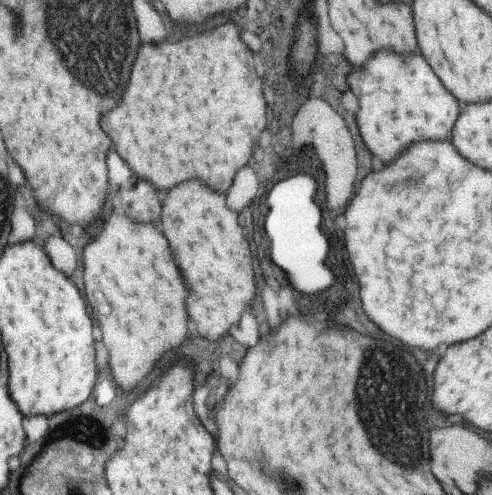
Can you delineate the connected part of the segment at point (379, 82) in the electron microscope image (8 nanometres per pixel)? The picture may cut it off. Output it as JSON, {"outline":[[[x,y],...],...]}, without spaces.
{"outline":[[[378,52],[366,68],[358,68],[348,78],[360,104],[356,122],[364,144],[384,164],[394,162],[410,144],[420,140],[452,140],[462,106],[432,70],[420,54],[414,58],[404,58],[392,52]]]}

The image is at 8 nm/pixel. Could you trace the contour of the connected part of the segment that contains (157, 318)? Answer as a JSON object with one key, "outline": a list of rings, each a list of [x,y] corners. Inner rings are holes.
{"outline":[[[123,212],[112,213],[104,222],[98,238],[84,248],[84,292],[104,334],[102,340],[110,354],[110,370],[114,382],[126,392],[134,390],[152,372],[152,368],[164,354],[180,348],[188,340],[186,284],[178,272],[166,238],[150,224],[136,224]]]}

